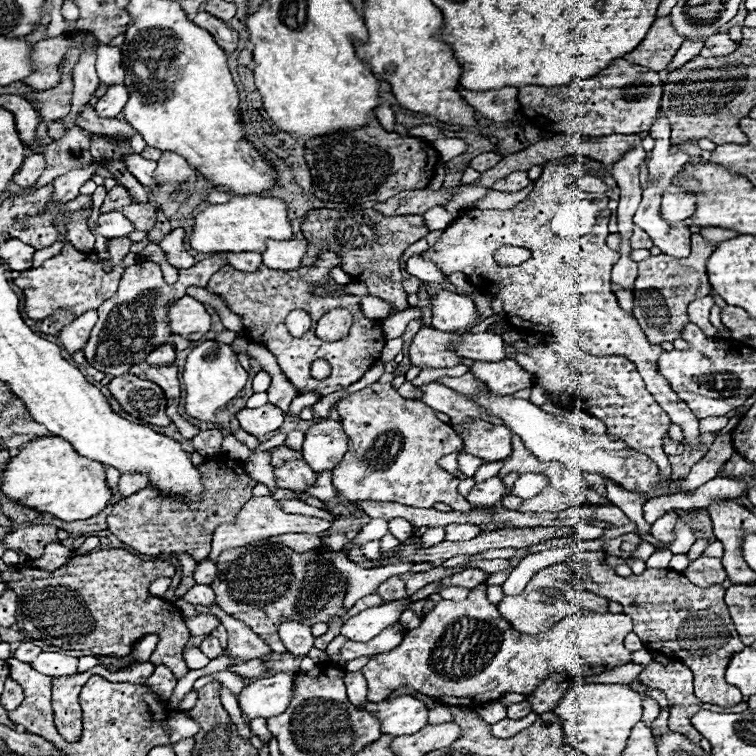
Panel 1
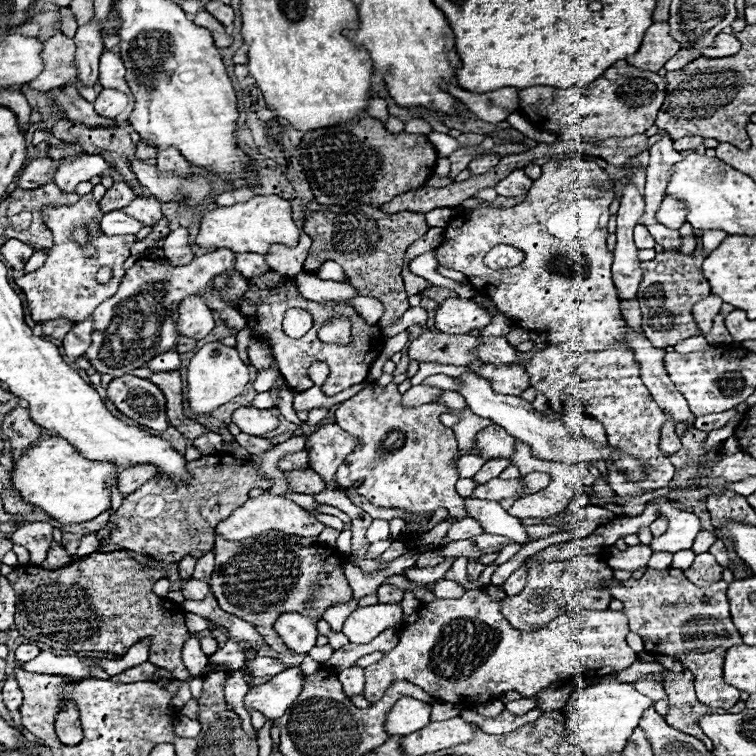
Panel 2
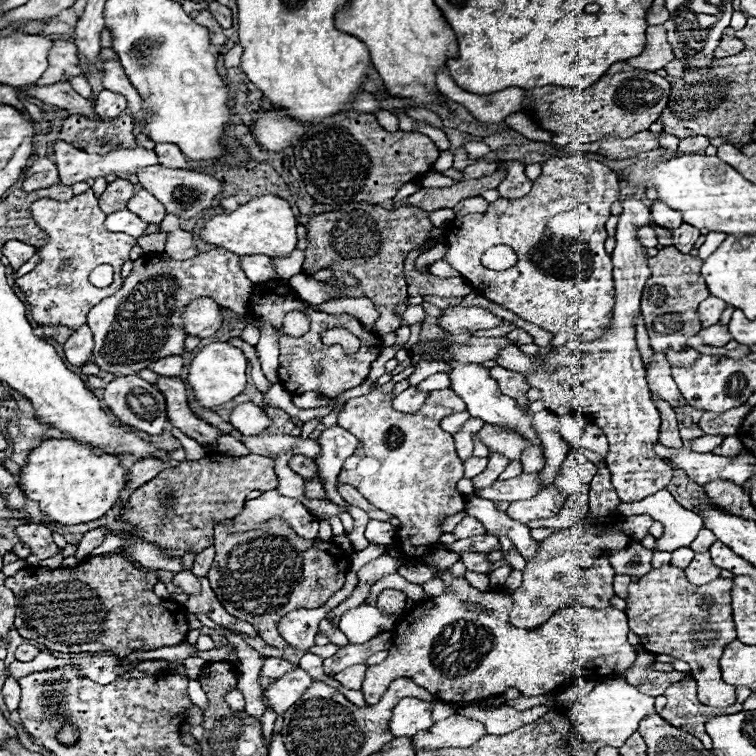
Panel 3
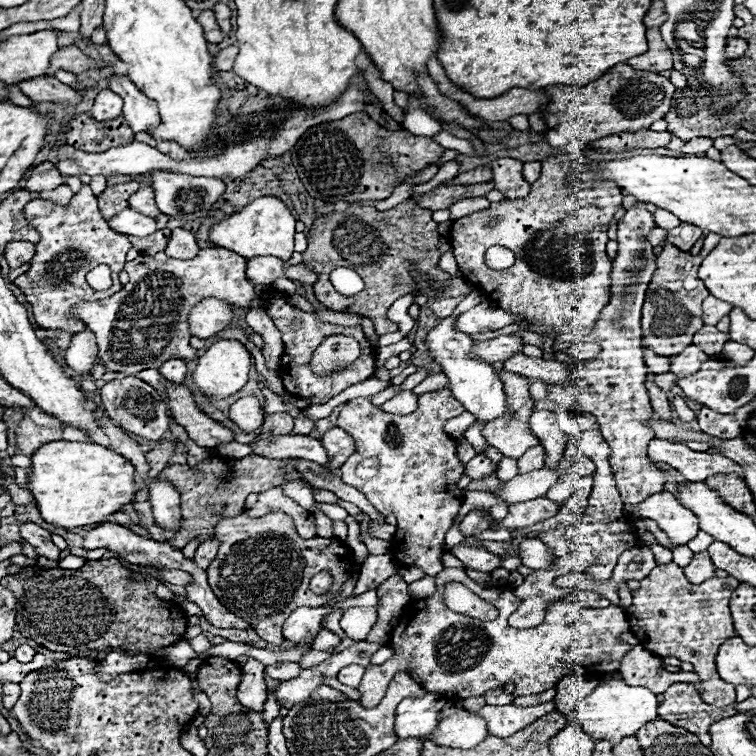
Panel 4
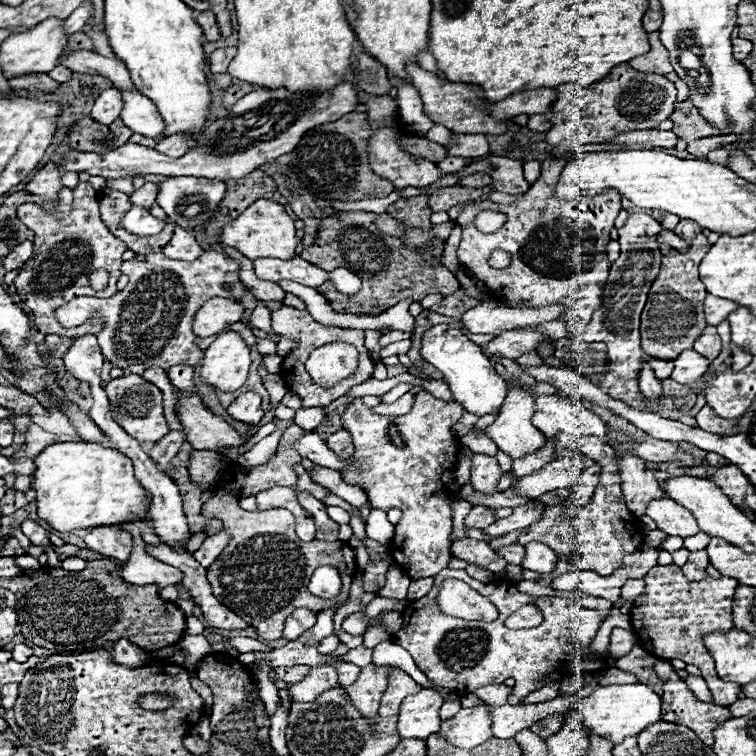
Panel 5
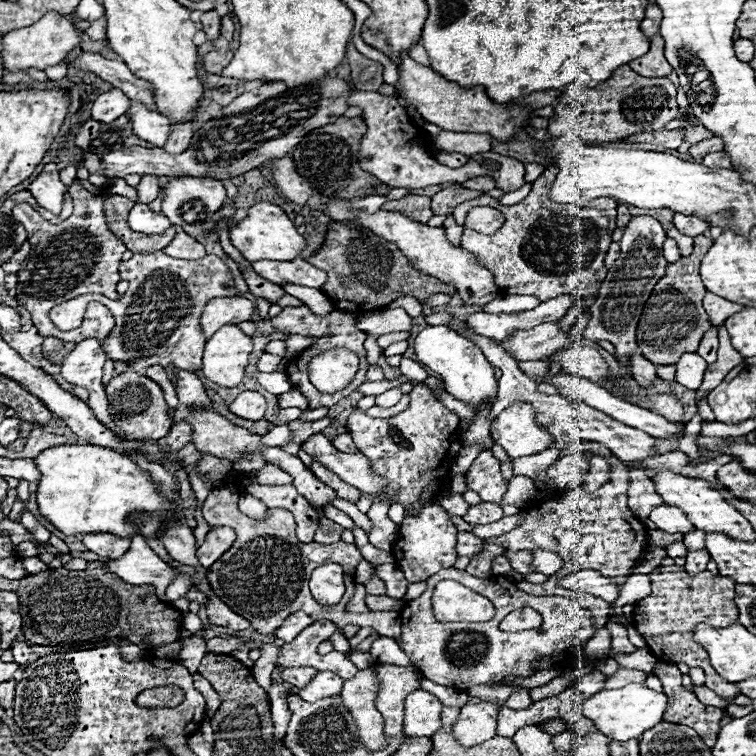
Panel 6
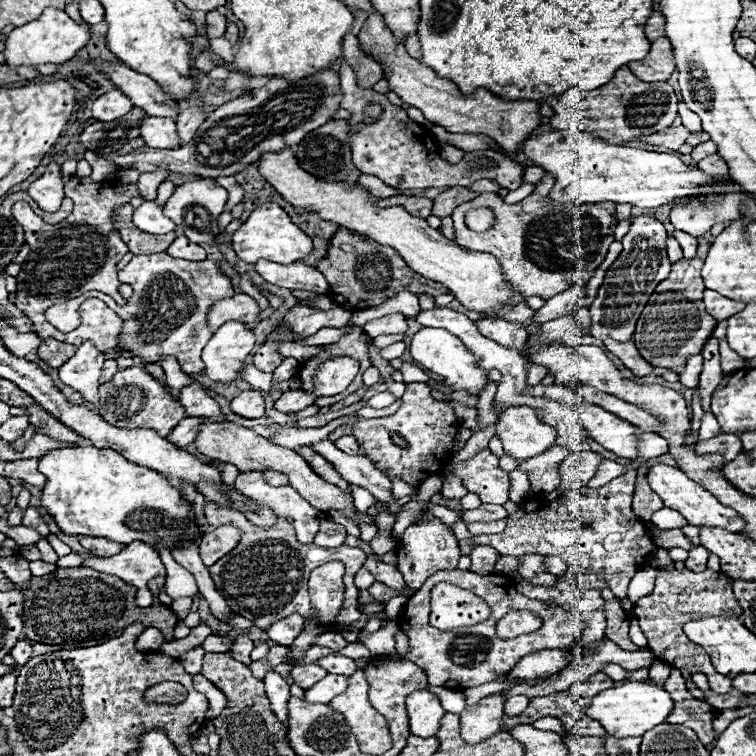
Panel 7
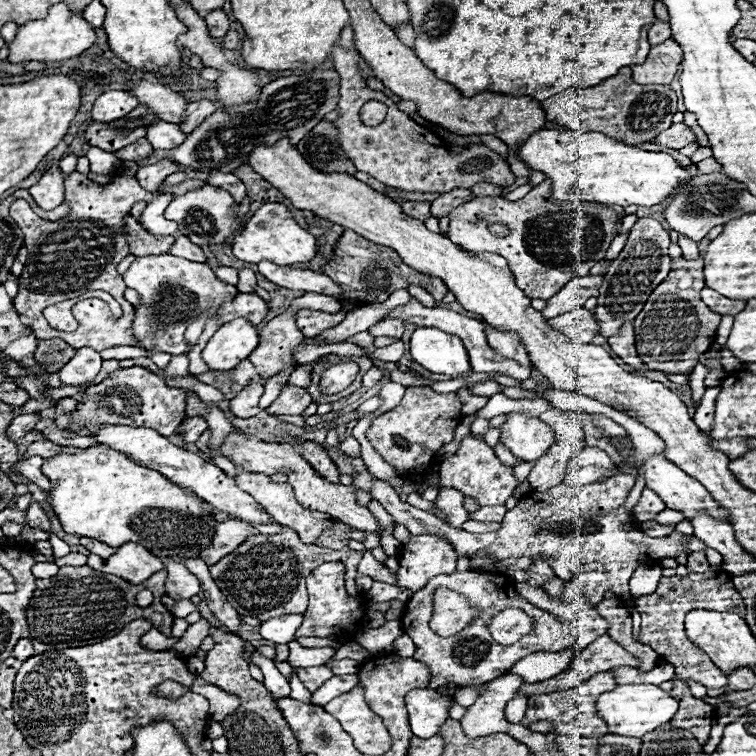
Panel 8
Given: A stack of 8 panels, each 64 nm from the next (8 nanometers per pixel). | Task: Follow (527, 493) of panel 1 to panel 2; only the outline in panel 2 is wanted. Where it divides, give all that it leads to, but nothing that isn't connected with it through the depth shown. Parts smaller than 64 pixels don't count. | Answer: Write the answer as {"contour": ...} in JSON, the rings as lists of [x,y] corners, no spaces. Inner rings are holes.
{"contour":[[[534,472],[520,476],[520,482],[526,486],[526,494],[534,494],[544,489],[550,482],[550,476],[544,472]]]}

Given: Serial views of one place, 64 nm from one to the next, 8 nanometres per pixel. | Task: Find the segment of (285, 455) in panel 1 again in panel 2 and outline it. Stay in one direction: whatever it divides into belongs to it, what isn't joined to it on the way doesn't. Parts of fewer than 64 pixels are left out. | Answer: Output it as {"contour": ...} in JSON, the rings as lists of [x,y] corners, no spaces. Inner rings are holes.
{"contour":[[[298,450],[292,454],[286,454],[284,458],[280,458],[278,468],[282,470],[294,470],[294,468],[308,468],[308,454],[306,450]]]}

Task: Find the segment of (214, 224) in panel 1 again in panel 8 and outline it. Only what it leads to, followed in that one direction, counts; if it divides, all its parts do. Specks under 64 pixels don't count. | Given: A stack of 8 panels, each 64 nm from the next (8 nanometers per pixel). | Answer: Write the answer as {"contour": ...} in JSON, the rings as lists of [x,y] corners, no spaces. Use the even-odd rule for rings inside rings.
{"contour":[[[272,202],[272,204],[260,206],[252,214],[252,218],[244,224],[242,232],[234,236],[232,250],[234,250],[234,256],[244,262],[258,264],[260,260],[270,260],[280,266],[294,266],[298,262],[308,262],[316,256],[316,238],[294,222],[286,206]]]}

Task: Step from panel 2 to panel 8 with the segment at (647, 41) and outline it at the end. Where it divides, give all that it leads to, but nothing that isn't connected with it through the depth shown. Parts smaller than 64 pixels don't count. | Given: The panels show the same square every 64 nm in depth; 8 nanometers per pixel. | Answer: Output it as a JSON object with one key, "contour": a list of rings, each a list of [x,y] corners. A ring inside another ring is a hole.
{"contour":[[[666,40],[650,48],[644,64],[632,66],[638,84],[670,84],[682,62],[682,50],[674,40]]]}

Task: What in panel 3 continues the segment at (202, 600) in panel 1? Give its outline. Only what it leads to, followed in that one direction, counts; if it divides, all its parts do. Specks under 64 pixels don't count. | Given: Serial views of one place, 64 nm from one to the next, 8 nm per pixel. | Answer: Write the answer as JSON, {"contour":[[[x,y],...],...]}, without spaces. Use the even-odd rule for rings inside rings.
{"contour":[[[192,572],[174,574],[172,582],[184,590],[184,594],[200,594],[200,580]]]}

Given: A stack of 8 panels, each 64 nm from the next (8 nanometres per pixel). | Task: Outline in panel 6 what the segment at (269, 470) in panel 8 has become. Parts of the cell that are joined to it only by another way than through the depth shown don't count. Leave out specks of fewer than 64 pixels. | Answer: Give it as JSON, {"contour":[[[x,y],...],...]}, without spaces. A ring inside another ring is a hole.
{"contour":[[[188,410],[184,420],[192,424],[192,444],[196,450],[232,462],[256,450],[262,438],[246,428],[230,424],[224,416],[212,410]],[[264,448],[262,454],[266,456],[268,462],[278,462],[282,470],[292,474],[296,490],[308,502],[312,502],[316,506],[328,506],[336,498],[336,492],[330,486],[326,486],[320,480],[316,480],[314,474],[302,464],[302,460],[298,456],[290,456],[284,450],[280,450],[280,448]]]}

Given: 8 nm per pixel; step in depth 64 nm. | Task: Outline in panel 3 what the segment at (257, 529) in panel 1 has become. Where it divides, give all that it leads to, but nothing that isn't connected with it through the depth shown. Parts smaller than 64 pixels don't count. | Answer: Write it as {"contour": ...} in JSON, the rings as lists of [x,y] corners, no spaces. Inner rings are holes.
{"contour":[[[276,490],[264,492],[260,498],[248,500],[240,514],[232,518],[232,532],[242,534],[244,530],[254,530],[268,522],[270,518],[280,518],[304,540],[314,540],[318,536],[320,524],[298,500],[278,494]]]}

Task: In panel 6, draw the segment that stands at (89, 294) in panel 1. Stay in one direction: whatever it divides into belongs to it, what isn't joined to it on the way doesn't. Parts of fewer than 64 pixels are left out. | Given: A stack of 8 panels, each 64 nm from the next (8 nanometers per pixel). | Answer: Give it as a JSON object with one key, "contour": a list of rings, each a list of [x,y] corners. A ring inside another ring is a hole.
{"contour":[[[76,180],[68,188],[68,192],[74,196],[74,212],[60,224],[50,224],[30,204],[16,204],[12,210],[12,216],[28,230],[28,242],[32,244],[28,260],[24,260],[22,268],[18,270],[18,302],[32,314],[32,322],[38,328],[40,336],[56,336],[64,342],[74,344],[86,338],[104,340],[108,332],[100,334],[92,334],[90,330],[60,332],[48,318],[48,312],[56,304],[62,304],[82,294],[102,294],[112,300],[120,298],[116,292],[116,284],[120,280],[118,266],[122,254],[126,252],[126,246],[106,226],[102,204],[108,198],[108,192],[104,188],[92,186],[88,180]]]}

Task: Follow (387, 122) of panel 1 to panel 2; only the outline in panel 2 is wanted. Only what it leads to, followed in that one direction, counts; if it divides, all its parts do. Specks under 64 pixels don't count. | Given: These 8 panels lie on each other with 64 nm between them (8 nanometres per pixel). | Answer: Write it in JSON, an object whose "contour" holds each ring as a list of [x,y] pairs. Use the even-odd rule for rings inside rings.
{"contour":[[[372,98],[372,102],[370,102],[370,106],[366,108],[366,112],[370,114],[370,116],[374,116],[374,118],[378,118],[380,122],[388,122],[388,118],[390,118],[390,112],[388,112],[388,106],[386,106],[386,100],[384,98]]]}

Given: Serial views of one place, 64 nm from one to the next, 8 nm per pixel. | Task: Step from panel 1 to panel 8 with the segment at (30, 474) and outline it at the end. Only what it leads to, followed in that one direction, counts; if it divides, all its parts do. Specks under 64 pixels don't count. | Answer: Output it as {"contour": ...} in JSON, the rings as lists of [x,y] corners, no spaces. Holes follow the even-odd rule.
{"contour":[[[94,446],[74,454],[58,454],[46,458],[42,472],[52,482],[48,504],[68,534],[96,538],[108,546],[138,542],[160,558],[200,556],[200,550],[210,544],[214,522],[204,502],[196,496],[186,496],[168,478],[134,464],[122,452]]]}

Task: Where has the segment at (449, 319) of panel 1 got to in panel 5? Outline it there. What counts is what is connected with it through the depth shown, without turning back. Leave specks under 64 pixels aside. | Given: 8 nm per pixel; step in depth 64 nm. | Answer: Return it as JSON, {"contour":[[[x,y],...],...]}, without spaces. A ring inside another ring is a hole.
{"contour":[[[484,300],[482,304],[464,312],[462,326],[472,334],[496,334],[498,336],[504,330],[550,322],[562,314],[562,306],[558,304],[536,308],[536,310],[522,310],[522,308],[500,308],[494,302],[496,300]]]}

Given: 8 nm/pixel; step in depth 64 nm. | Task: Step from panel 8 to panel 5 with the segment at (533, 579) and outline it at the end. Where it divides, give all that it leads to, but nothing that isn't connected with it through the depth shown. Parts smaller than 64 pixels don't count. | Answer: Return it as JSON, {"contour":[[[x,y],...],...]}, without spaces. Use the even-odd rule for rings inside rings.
{"contour":[[[518,544],[502,546],[502,548],[498,548],[496,552],[498,552],[498,556],[502,556],[506,562],[522,564],[522,560],[524,560],[524,546],[518,546]]]}

